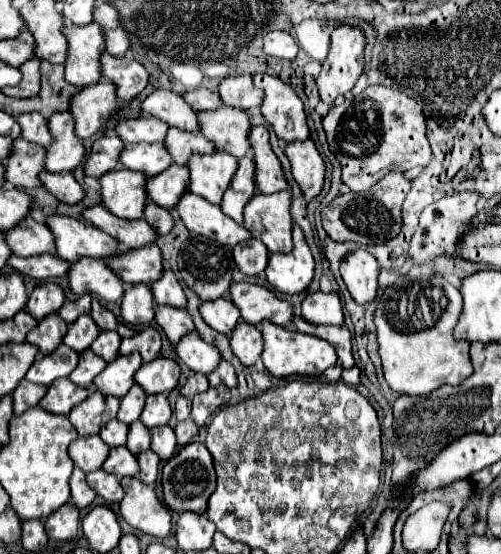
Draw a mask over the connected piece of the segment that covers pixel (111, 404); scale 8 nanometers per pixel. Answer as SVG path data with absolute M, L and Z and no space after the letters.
M92 392L84 402L80 402L70 412L70 422L78 430L80 436L94 436L100 432L100 428L116 418L116 412L120 408L120 400L114 396L104 396L100 392Z

